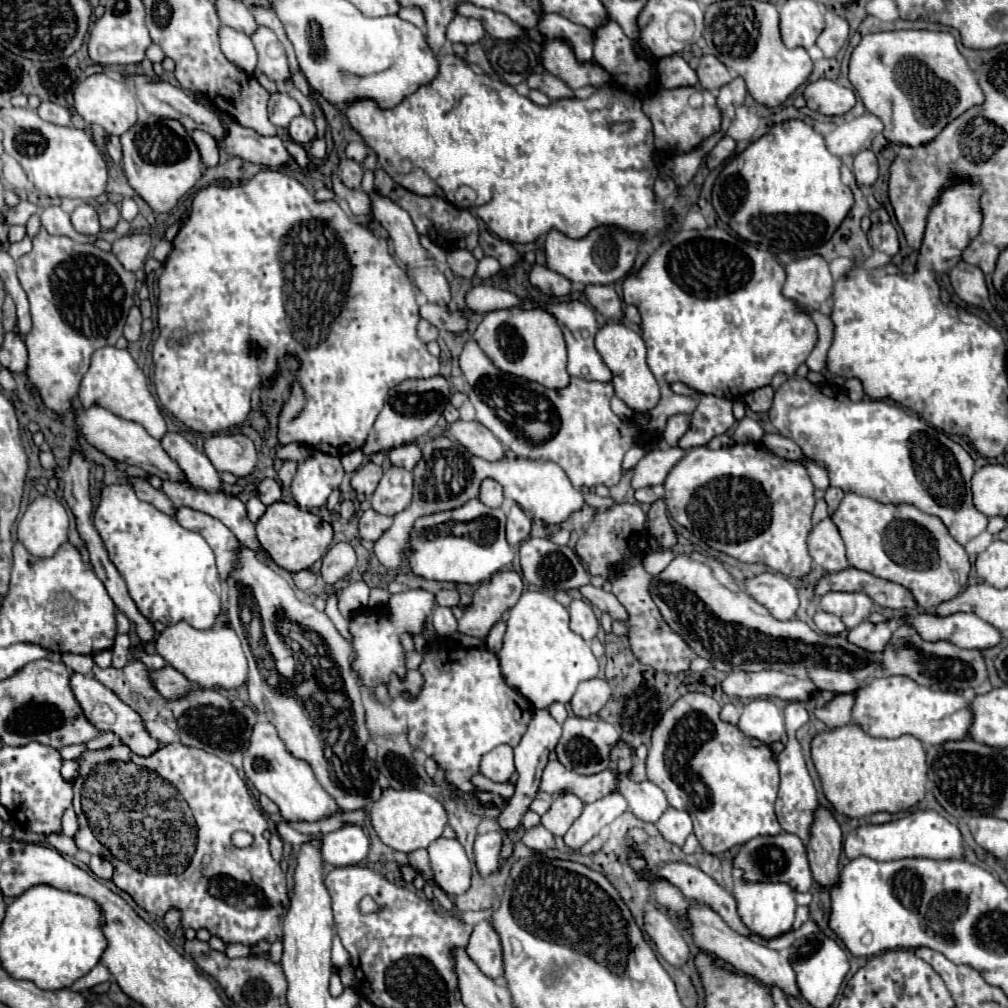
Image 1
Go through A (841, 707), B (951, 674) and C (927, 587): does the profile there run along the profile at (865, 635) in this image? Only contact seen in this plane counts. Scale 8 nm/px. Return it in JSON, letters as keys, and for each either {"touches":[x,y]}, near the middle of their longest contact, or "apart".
{"A":"apart","B":{"touches":[888,642]},"C":"apart"}

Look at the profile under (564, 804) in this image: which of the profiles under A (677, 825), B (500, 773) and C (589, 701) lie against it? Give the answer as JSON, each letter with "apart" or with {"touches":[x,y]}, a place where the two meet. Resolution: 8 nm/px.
{"A":"apart","B":"apart","C":"apart"}

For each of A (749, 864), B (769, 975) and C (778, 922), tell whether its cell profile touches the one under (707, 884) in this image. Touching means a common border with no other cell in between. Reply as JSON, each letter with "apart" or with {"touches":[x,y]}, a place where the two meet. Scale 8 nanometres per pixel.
{"A":"apart","B":{"touches":[721,918]},"C":{"touches":[738,913]}}

